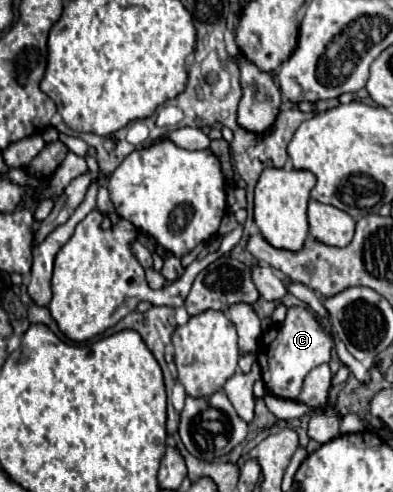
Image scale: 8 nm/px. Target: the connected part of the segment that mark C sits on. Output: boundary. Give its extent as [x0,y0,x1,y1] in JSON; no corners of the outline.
[257,307,333,401]

